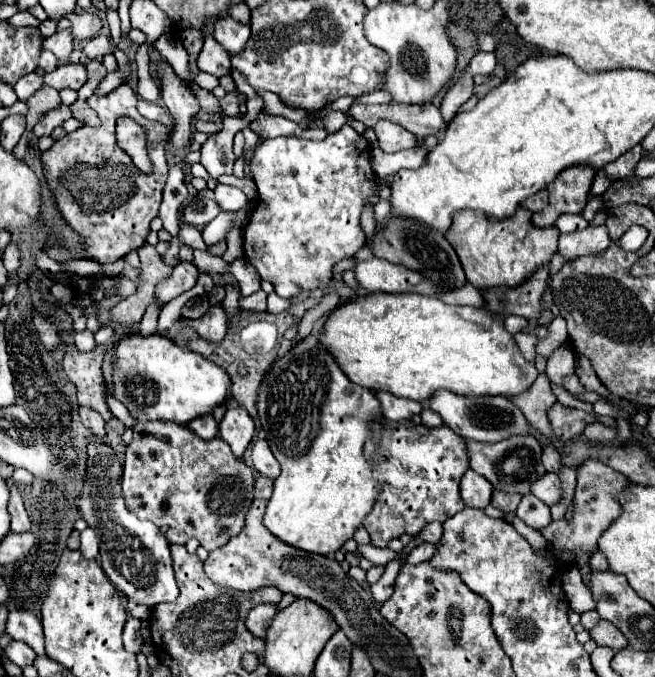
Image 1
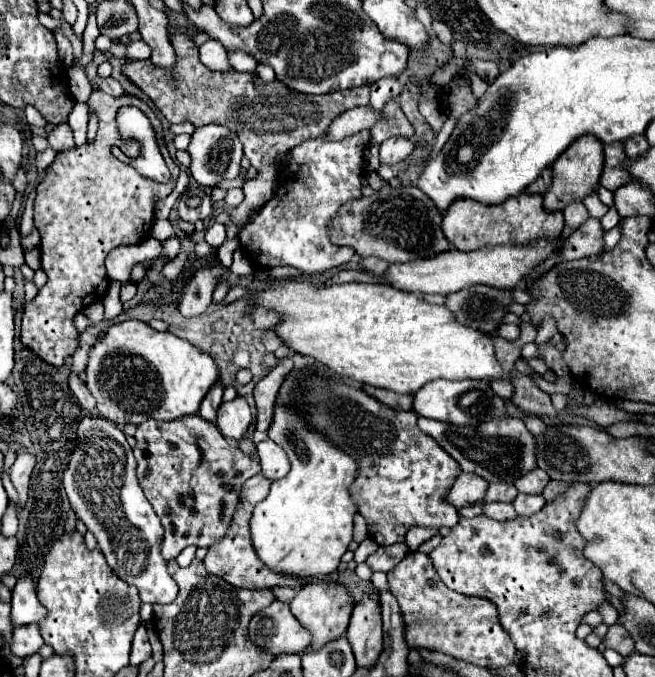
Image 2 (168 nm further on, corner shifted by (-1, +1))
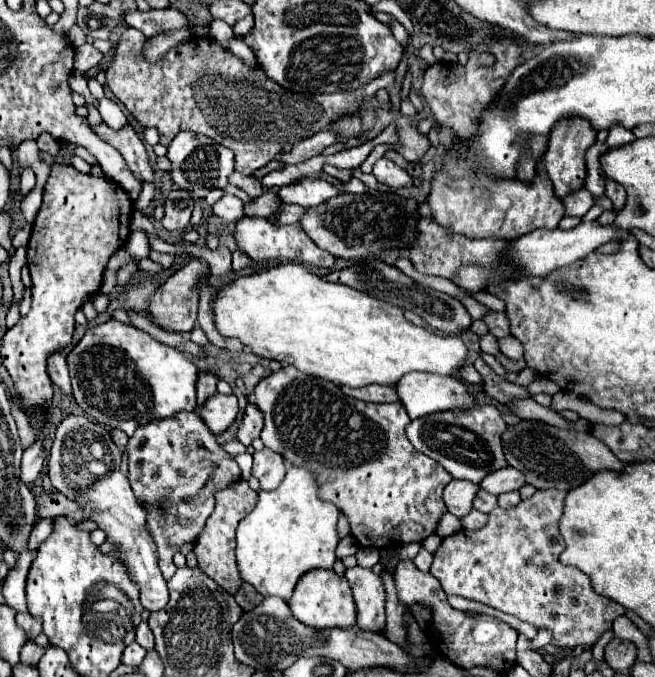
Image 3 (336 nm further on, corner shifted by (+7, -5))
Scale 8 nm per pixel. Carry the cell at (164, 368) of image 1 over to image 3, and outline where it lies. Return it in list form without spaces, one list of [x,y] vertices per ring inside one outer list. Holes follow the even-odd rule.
[[[108,320],[90,328],[68,354],[68,368],[76,404],[94,420],[106,424],[108,428],[120,428],[128,436],[132,436],[136,428],[144,426],[146,422],[152,422],[154,418],[172,418],[178,412],[192,412],[196,408],[196,364],[180,350],[170,348],[154,340],[144,330],[138,330],[130,324],[122,324],[118,320]]]

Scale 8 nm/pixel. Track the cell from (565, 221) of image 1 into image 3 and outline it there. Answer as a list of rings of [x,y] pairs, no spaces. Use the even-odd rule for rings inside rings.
[[[582,188],[582,190],[578,190],[576,194],[566,196],[562,202],[564,202],[564,214],[566,214],[566,216],[582,218],[582,216],[592,208],[594,198],[592,198],[592,194],[590,194],[586,188]]]

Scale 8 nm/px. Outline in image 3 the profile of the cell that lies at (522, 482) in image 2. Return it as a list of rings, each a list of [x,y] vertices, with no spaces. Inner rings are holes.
[[[506,468],[506,470],[496,470],[494,474],[488,474],[482,482],[480,488],[490,492],[490,494],[504,494],[504,492],[514,492],[520,490],[522,486],[526,486],[526,478],[522,478],[522,474],[518,474],[518,470],[514,468]]]

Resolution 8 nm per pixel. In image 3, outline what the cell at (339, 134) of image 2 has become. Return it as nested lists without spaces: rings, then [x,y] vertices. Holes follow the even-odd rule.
[[[322,130],[318,134],[314,134],[312,138],[308,140],[302,140],[298,142],[288,154],[282,154],[280,160],[284,164],[298,164],[298,162],[304,162],[316,154],[322,154],[322,150],[334,142],[340,140],[340,134],[336,134],[334,130]]]

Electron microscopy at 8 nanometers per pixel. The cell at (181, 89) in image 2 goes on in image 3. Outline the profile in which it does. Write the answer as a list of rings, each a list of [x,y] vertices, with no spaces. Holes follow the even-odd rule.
[[[134,28],[122,34],[114,60],[106,70],[108,88],[142,126],[158,128],[160,144],[168,146],[182,130],[210,136],[234,152],[236,170],[258,168],[254,162],[266,166],[288,142],[298,144],[360,110],[360,100],[352,92],[320,96],[290,92],[270,80],[260,68],[248,68],[214,40],[192,38],[172,48],[156,64],[148,64],[142,58],[144,42],[146,36]]]

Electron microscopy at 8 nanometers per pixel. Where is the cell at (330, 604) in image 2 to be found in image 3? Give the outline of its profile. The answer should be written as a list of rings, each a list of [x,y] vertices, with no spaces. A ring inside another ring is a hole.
[[[310,570],[304,574],[288,602],[292,616],[302,620],[306,626],[316,630],[324,628],[352,628],[356,622],[356,604],[352,598],[352,590],[344,576],[338,576],[334,570]]]

